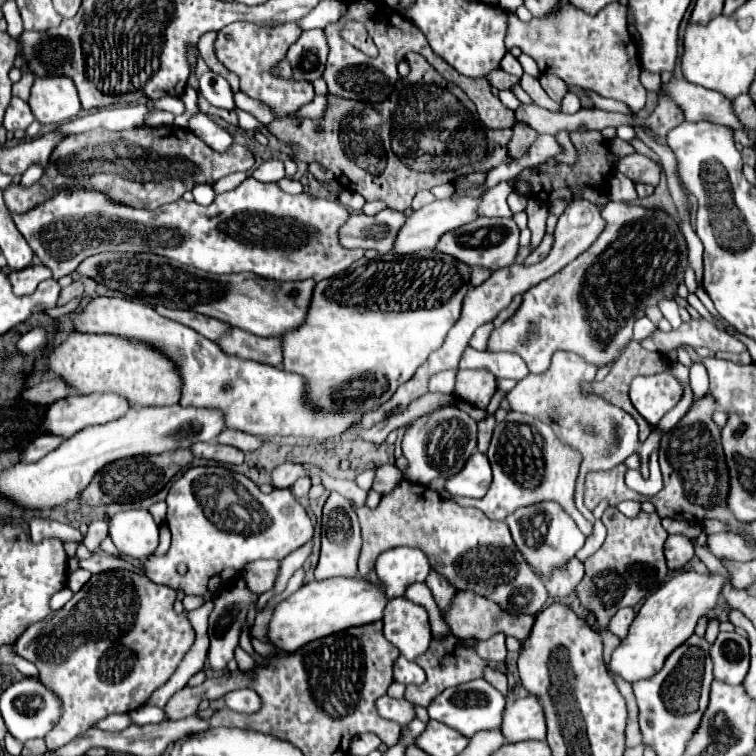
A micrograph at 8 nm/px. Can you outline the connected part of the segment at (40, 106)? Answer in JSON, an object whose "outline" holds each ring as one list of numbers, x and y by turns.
{"outline":[[66,76,38,78,32,86,30,110,42,126,64,124,76,118,82,108,74,82]]}

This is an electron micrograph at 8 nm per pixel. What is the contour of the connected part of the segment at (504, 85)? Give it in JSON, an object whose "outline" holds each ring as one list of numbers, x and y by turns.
{"outline":[[501,68,490,72,486,79,492,87,498,88,498,90,510,90,512,86,516,86,520,82,520,78,506,74]]}

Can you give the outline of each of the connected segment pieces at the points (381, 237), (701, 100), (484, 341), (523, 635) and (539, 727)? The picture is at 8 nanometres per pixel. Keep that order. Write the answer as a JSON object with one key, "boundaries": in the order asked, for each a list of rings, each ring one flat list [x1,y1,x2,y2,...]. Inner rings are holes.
{"boundaries":[[[384,208,376,216,352,214,340,230,340,242,346,248,374,248,378,252,394,252,394,238,404,226,406,214]],[[676,78,664,84,662,92,666,92,684,110,686,120,710,120,722,126,730,126,732,130,743,130,738,116,732,110,732,100,726,100,726,96,718,92]],[[484,324,484,326,480,326,480,328,474,332,474,336,470,338,470,346,476,348,476,350,486,350,486,348,488,348,488,338,490,338,492,330,494,330,494,324]],[[456,592,452,608,444,616,446,616,444,620,450,624,456,638,462,638,462,640,468,640,468,638,488,640,496,634,504,634,504,636,518,638,522,644,528,638,528,634,532,630,532,622,534,622,534,616,510,616,498,604,486,600,478,594,472,594,472,592]],[[528,696,508,704,504,710,502,734,508,742,546,740,546,716,538,698]]]}

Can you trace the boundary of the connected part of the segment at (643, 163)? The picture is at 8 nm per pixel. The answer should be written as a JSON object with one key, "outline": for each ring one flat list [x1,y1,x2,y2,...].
{"outline":[[630,154,626,158,620,158,618,170,636,184,656,186,660,180,660,166,642,154]]}

